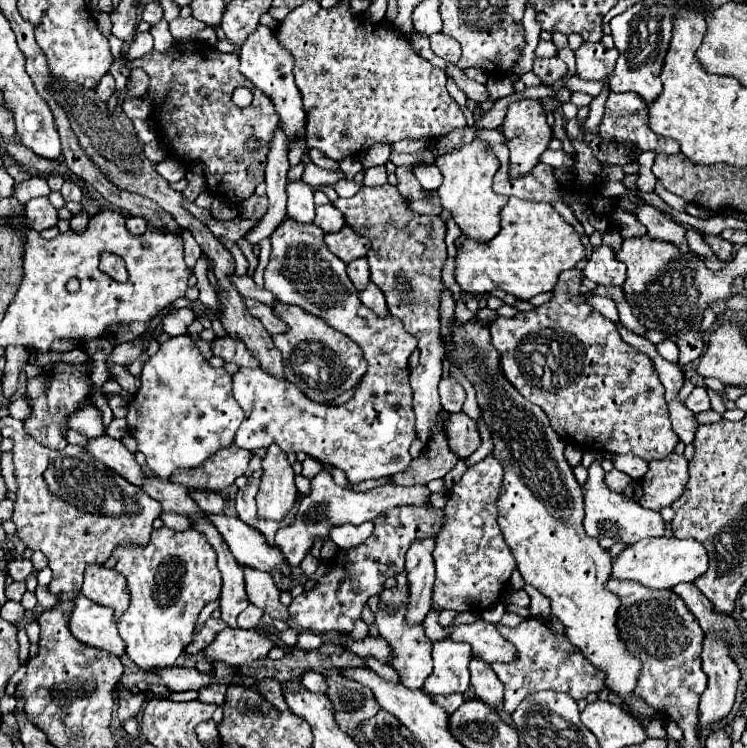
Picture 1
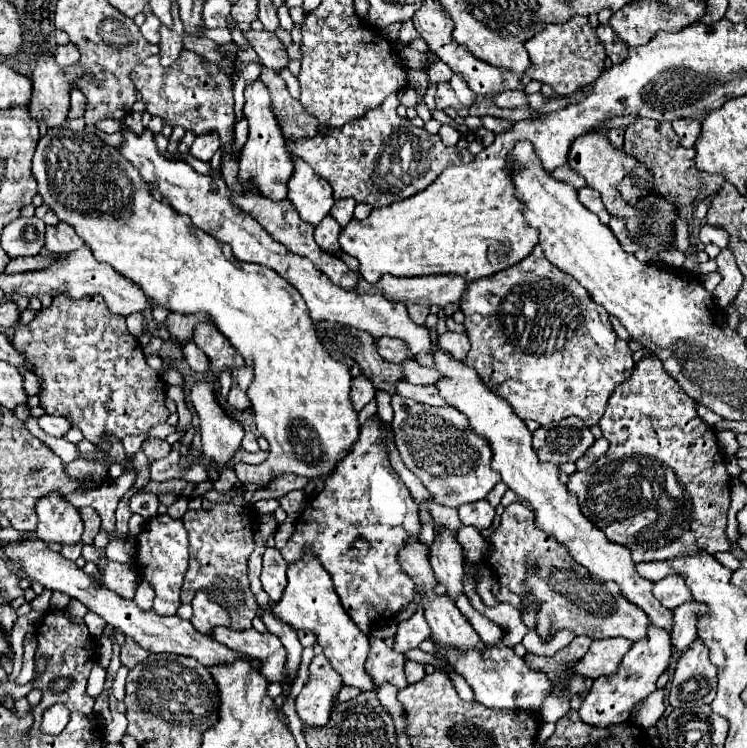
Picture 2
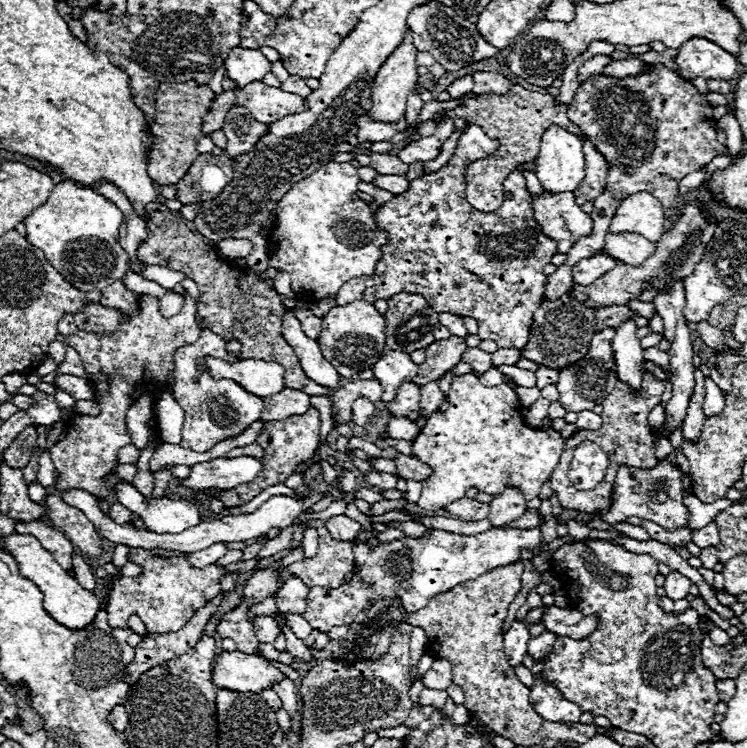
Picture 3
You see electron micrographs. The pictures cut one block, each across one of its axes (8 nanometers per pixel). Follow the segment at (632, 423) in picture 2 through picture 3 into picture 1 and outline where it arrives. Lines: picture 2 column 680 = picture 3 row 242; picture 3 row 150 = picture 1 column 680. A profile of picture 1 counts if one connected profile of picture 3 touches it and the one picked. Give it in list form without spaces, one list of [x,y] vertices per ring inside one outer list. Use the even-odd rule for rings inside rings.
[[[668,454],[660,460],[648,462],[648,472],[642,476],[640,506],[662,510],[682,494],[688,482],[688,460],[682,454]]]

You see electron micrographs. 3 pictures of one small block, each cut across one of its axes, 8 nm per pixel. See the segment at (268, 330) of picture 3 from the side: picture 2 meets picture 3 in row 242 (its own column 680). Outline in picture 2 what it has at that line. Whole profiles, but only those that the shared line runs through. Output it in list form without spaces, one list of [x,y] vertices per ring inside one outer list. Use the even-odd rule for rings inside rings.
[[[638,118],[632,124],[628,124],[624,134],[624,152],[640,160],[646,170],[650,172],[650,180],[638,184],[638,176],[626,176],[620,184],[620,192],[628,204],[636,204],[640,198],[648,194],[664,196],[672,206],[684,206],[714,194],[722,184],[724,176],[720,174],[704,174],[696,168],[694,163],[694,148],[684,148],[678,140],[678,136],[672,130],[670,122],[656,122],[650,118]]]

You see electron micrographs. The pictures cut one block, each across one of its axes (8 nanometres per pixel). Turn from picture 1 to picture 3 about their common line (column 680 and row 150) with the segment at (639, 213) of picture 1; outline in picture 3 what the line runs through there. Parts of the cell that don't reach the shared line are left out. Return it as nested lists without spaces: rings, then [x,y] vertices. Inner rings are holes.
[[[236,106],[236,108],[228,110],[224,126],[222,126],[222,132],[228,138],[226,154],[230,158],[234,158],[238,154],[250,152],[256,146],[256,142],[262,136],[268,134],[268,124],[262,124],[262,122],[254,120],[248,108],[244,108],[244,106],[238,108]]]

